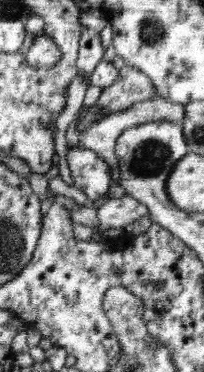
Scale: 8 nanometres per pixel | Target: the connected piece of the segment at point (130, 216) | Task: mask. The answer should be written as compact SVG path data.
M128 195L123 198L109 199L97 210L100 232L107 231L109 228L124 229L150 214L145 204Z

